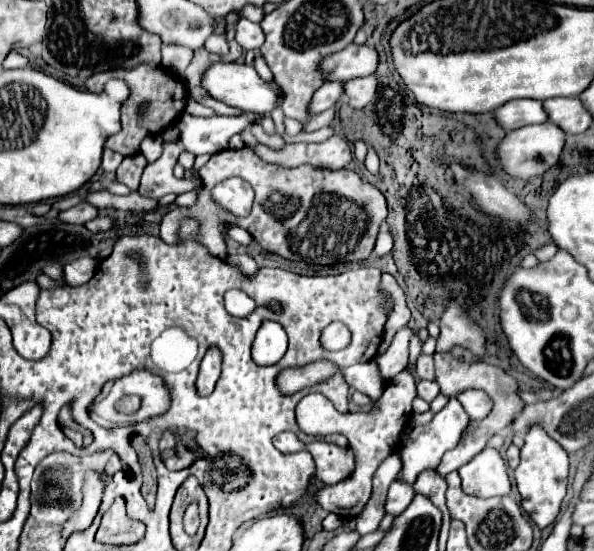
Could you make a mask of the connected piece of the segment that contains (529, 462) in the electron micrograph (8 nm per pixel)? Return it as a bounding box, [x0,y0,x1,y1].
[515,426,569,528]

